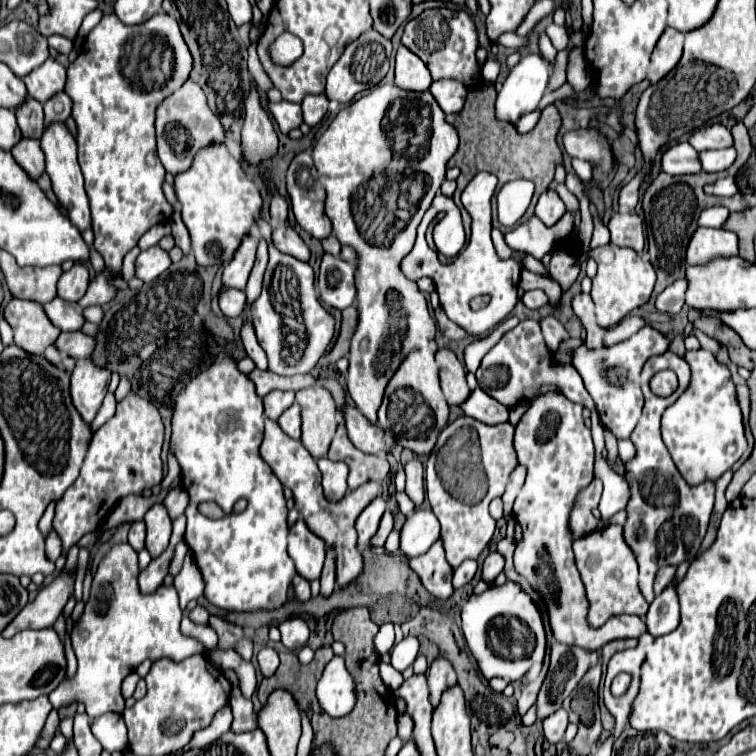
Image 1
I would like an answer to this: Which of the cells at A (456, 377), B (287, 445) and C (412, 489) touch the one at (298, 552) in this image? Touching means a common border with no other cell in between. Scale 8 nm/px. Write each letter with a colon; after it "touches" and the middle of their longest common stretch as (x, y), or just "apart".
A: apart
B: touches (313, 531)
C: apart

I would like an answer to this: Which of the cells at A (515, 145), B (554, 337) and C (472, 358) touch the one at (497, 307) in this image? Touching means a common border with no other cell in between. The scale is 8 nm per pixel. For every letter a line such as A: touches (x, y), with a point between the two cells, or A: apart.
A: touches (468, 183)
B: apart
C: touches (494, 326)

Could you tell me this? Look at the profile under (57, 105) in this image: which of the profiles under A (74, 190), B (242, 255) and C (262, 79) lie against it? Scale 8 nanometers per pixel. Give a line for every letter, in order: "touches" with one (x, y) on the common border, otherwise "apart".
A: touches (56, 120)
B: apart
C: apart

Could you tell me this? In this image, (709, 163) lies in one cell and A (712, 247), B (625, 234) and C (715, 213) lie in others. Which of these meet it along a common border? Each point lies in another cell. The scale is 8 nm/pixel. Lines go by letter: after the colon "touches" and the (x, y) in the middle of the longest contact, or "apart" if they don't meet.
A: apart
B: apart
C: apart

